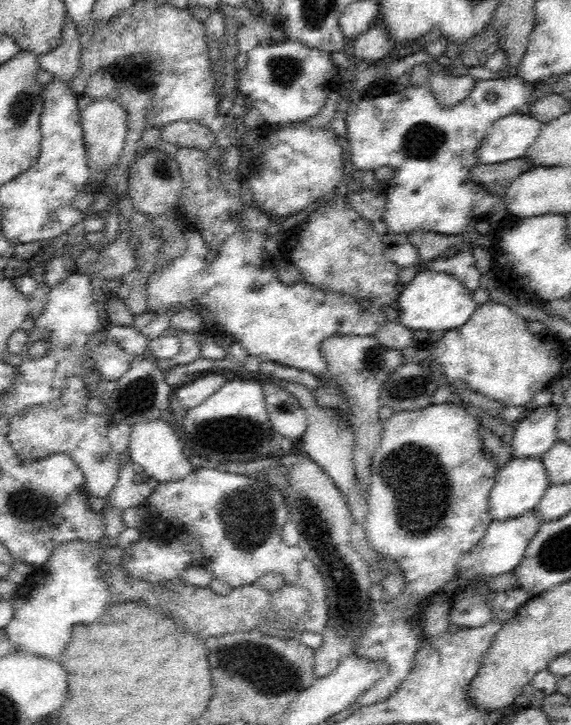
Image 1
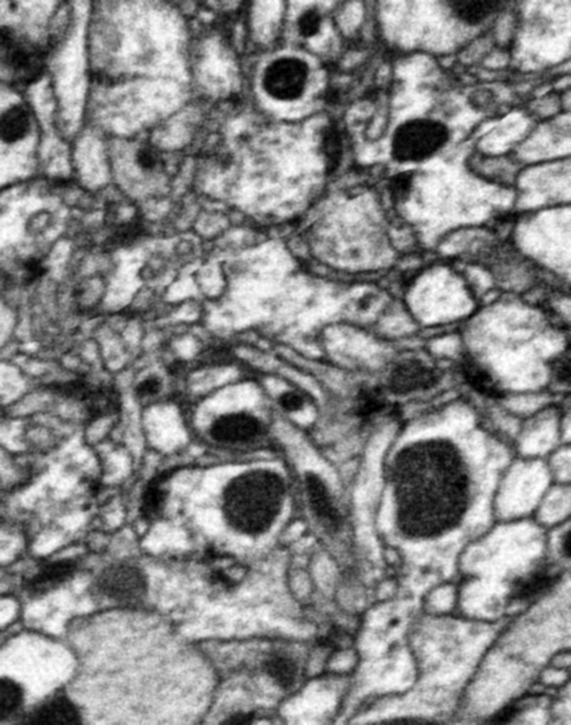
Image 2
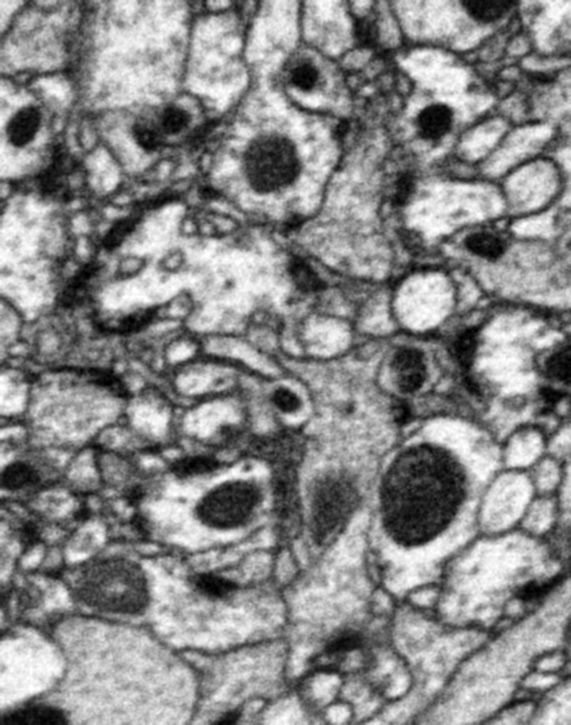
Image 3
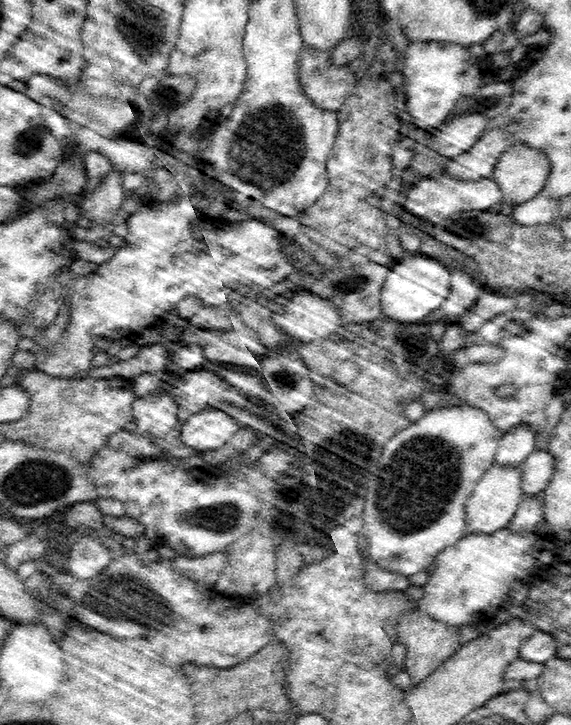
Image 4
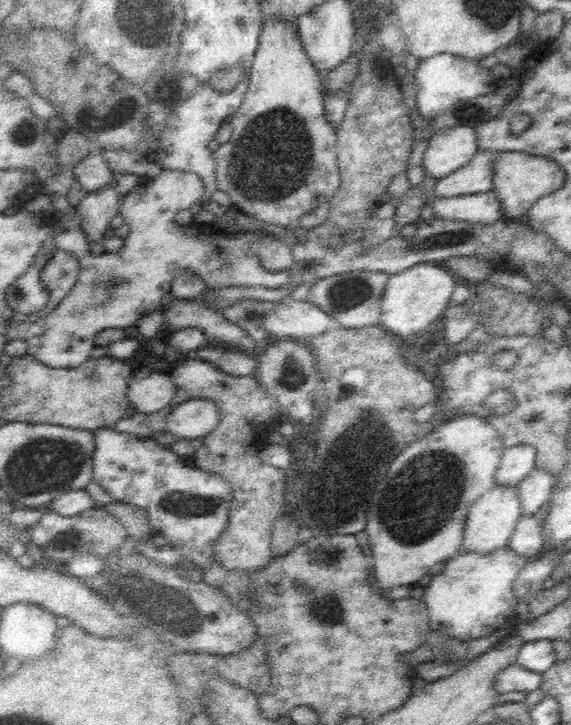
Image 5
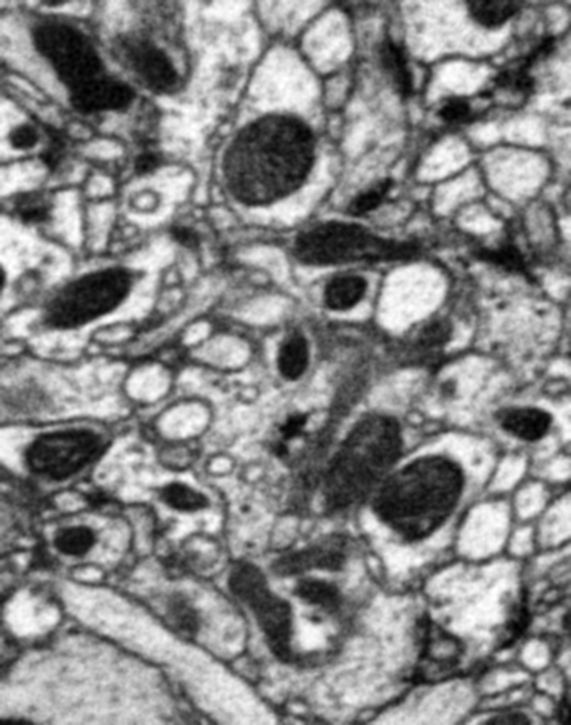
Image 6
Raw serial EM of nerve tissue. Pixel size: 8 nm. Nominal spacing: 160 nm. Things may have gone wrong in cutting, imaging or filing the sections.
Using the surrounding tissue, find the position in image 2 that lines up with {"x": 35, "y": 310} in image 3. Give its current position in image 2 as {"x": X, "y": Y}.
{"x": 26, "y": 315}

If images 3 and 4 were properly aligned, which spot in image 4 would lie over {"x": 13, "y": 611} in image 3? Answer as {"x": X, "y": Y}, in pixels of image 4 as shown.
{"x": 18, "y": 621}

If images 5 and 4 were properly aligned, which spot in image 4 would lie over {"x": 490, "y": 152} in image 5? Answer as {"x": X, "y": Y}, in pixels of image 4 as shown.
{"x": 485, "y": 142}

